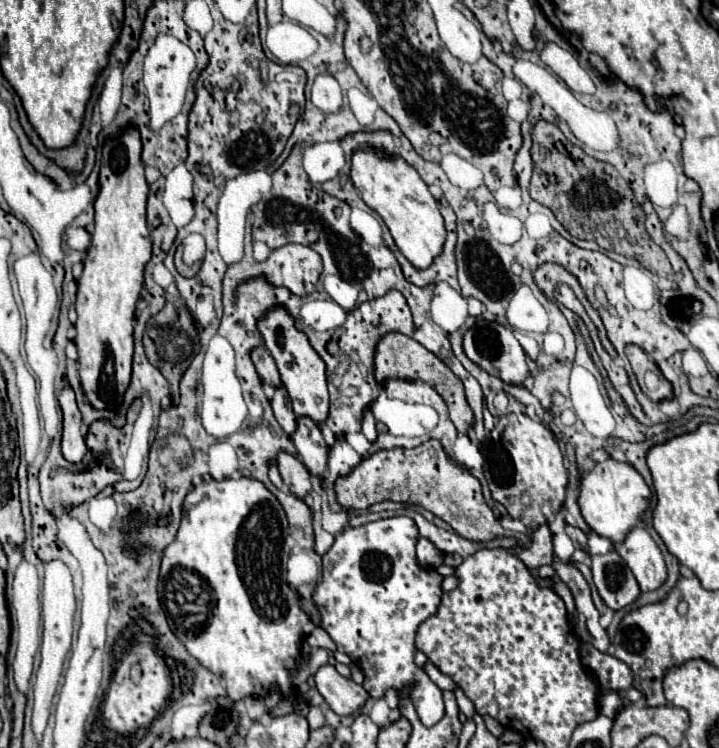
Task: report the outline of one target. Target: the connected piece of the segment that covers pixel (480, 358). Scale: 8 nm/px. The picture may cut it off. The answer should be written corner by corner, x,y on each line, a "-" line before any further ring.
482,317
476,319
474,327
470,327
464,335
464,353
486,373
498,375
502,381
512,383
512,385
522,385
524,377
530,375
528,365
526,365
526,355
516,337
512,335
512,329
494,321
486,321

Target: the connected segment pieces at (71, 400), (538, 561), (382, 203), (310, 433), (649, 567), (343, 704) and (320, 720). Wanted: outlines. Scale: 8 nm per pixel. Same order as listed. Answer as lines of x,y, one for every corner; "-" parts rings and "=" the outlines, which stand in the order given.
66,383
60,391
60,407
64,413
64,435
62,435
62,453
70,463
80,463
86,453
86,441
84,441
84,425
82,425
82,413
76,405
74,389
=
540,525
530,536
531,543
528,547
512,547
512,553
516,553
528,569
538,569
540,565
552,563
552,533
548,525
=
374,145
354,149
350,179
364,203
384,219
396,241
396,247
414,267
426,269
432,259
442,253
446,229
438,209
438,201
430,195
428,185
420,179
418,171
400,155
386,155
=
296,417
296,431
292,435
292,441
298,449
298,457
308,467
312,475
322,477
326,467
326,453
328,447
322,439
320,427
310,417
=
642,525
632,527
626,539
616,543
614,549
632,569
642,591
652,591
666,581
666,565
662,553
=
322,665
314,673
316,689
330,705
330,709
338,715
354,715
366,703
368,693
362,685
354,683
348,677
342,677
334,665
=
310,707
310,713
308,713
308,723
310,723
310,729
318,729
322,727
326,721
324,721
324,713
320,707

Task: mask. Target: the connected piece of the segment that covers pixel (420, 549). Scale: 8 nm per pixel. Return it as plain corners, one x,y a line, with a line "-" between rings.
420,537
416,543
416,555
418,555
420,565
426,569
436,569
444,561
444,555
424,537

